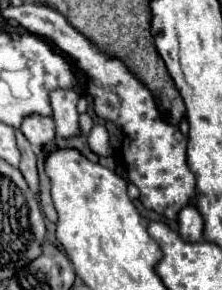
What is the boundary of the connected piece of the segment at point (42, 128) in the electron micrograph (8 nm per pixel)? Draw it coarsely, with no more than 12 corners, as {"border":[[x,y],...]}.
{"border":[[25,118],[19,130],[35,148],[55,140],[55,122]]}

